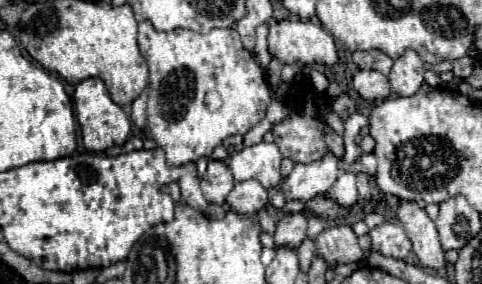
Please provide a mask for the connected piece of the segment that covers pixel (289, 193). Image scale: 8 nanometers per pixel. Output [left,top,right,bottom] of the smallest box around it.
[282,153,340,203]

